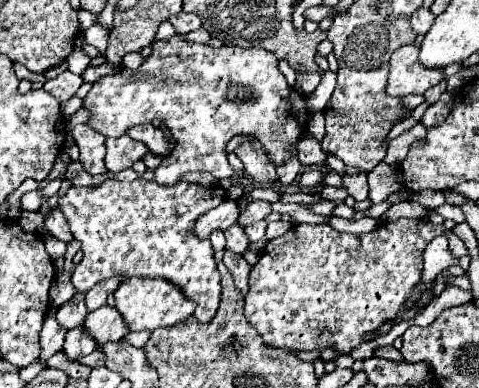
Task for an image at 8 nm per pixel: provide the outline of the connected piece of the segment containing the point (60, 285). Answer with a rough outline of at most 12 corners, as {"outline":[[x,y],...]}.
{"outline":[[60,271],[50,287],[50,303],[64,305],[76,295],[72,271]]}

